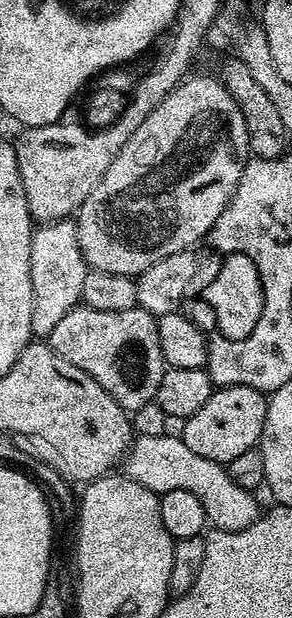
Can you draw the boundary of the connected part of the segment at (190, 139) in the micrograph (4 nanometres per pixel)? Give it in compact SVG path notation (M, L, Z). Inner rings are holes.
M195 74L179 83L159 108L135 128L131 140L111 160L111 168L103 172L103 180L91 188L87 200L78 208L77 239L89 270L139 275L167 256L193 250L200 238L201 241L208 239L215 220L227 208L245 163L251 157L247 122L220 77Z

